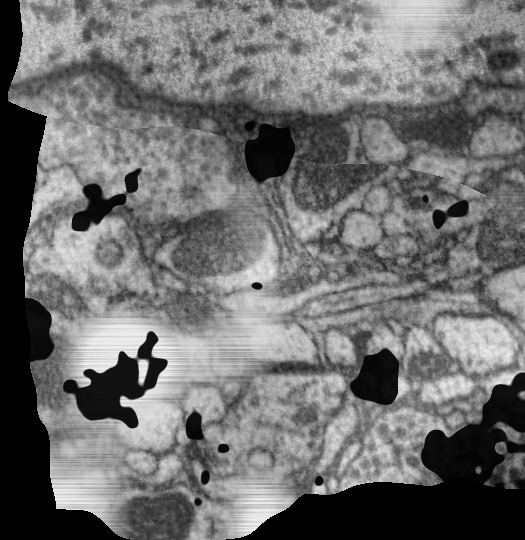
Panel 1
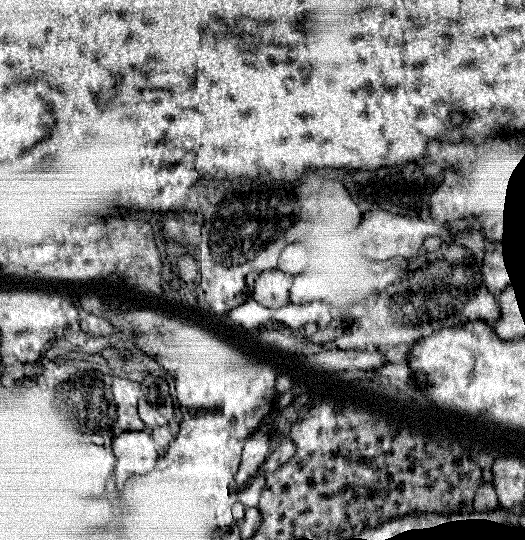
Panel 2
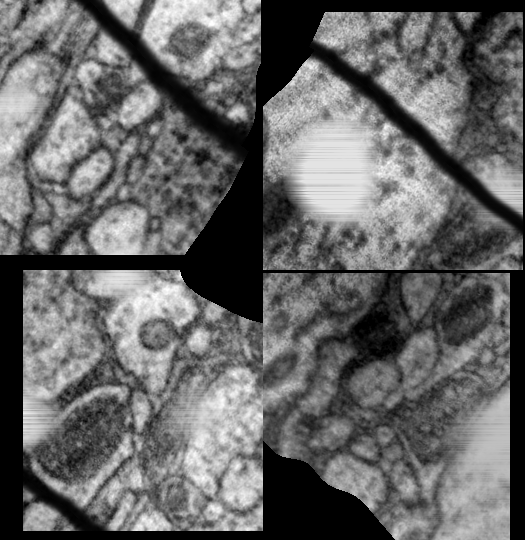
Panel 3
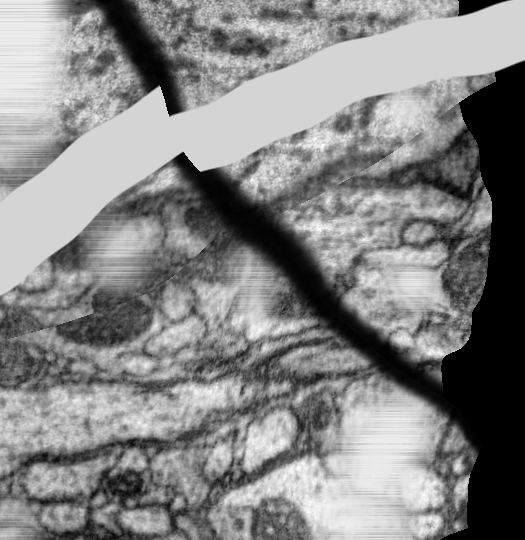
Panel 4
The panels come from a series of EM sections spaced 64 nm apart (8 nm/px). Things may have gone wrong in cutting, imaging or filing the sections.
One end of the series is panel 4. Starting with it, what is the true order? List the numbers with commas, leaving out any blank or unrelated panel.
4, 3, 1, 2

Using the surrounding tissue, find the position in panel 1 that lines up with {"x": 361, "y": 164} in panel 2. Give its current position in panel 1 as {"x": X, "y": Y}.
{"x": 402, "y": 104}

